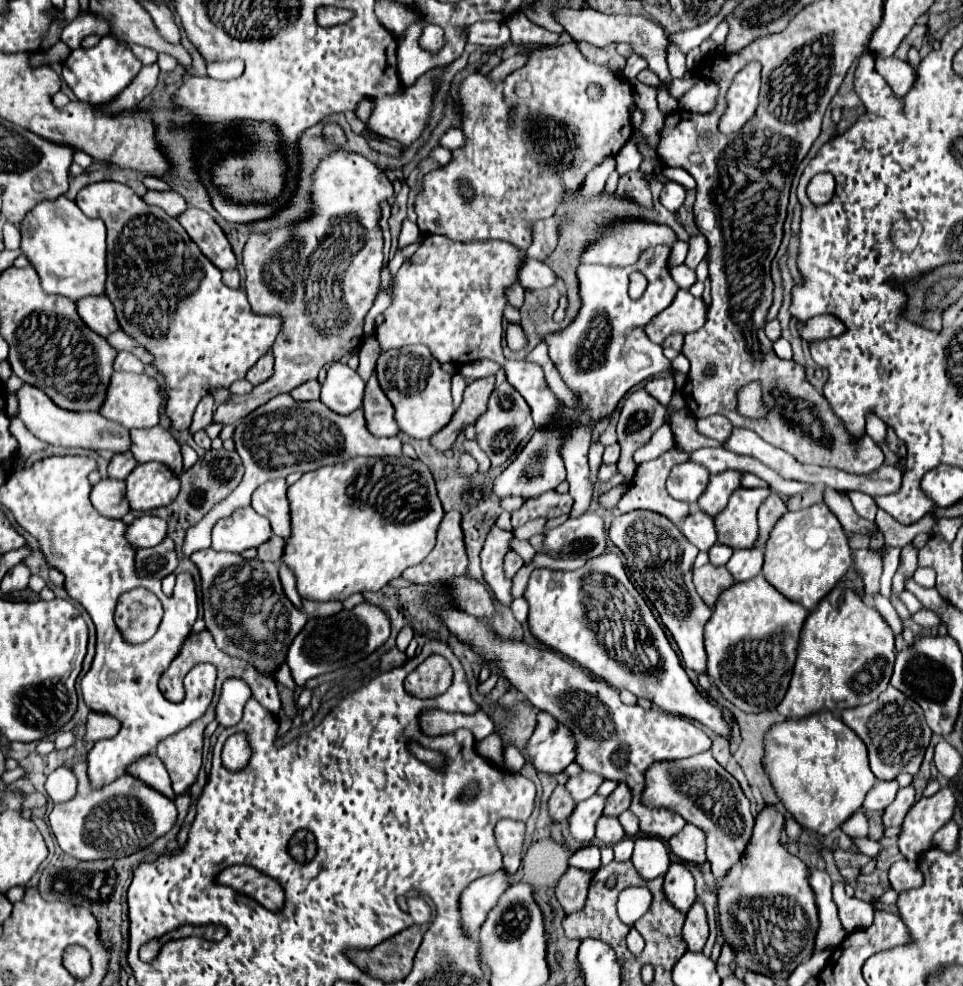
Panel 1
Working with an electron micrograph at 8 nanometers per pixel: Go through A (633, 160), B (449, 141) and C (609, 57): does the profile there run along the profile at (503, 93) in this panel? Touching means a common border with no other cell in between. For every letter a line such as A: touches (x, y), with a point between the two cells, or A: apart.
A: touches (623, 146)
B: touches (465, 137)
C: touches (596, 63)

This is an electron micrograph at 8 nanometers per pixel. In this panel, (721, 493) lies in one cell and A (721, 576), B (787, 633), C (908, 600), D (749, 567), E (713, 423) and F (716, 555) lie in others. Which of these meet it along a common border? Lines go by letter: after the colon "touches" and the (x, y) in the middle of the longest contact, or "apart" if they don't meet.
A: apart
B: apart
C: apart
D: apart
E: apart
F: apart

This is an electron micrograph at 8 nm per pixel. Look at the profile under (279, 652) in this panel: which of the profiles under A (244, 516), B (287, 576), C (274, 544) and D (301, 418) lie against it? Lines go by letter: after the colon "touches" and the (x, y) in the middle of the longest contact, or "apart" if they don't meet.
A: touches (225, 551)
B: touches (284, 591)
C: touches (267, 561)
D: touches (199, 549)

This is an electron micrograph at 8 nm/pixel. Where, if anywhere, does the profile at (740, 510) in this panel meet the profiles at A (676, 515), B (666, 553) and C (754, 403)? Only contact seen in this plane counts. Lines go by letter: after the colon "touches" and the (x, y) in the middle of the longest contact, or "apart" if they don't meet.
A: apart
B: apart
C: apart

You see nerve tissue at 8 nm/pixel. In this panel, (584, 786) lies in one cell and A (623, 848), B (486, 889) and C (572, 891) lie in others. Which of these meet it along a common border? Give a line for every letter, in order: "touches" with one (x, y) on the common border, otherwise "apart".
A: apart
B: apart
C: apart

